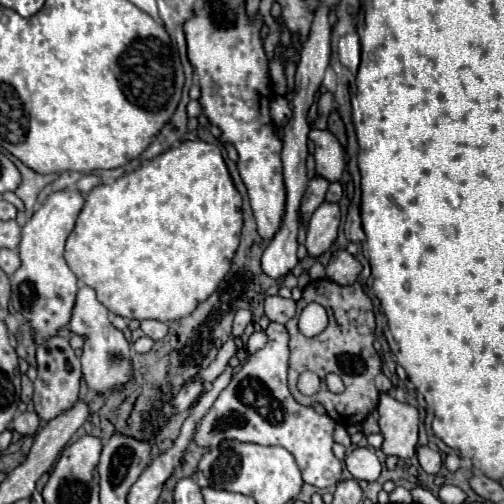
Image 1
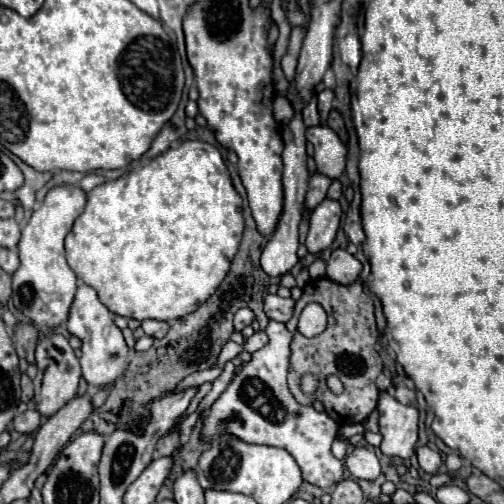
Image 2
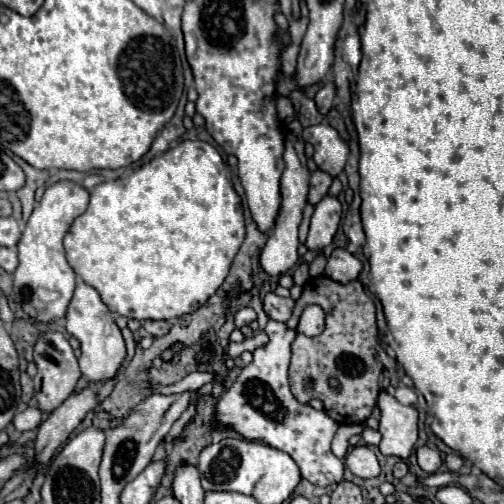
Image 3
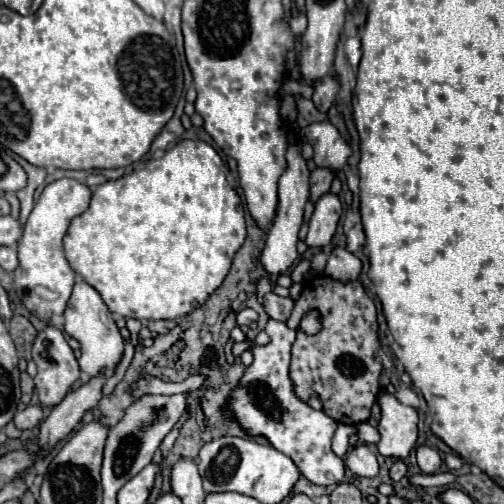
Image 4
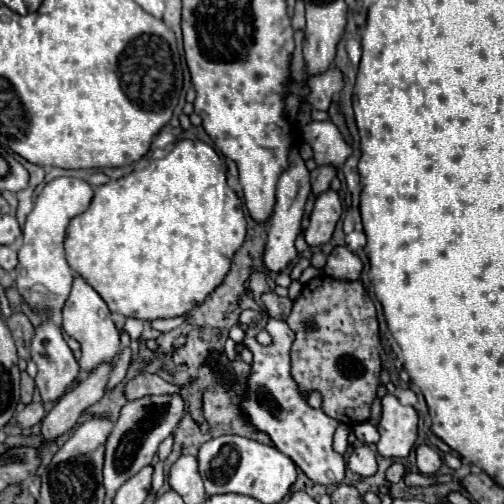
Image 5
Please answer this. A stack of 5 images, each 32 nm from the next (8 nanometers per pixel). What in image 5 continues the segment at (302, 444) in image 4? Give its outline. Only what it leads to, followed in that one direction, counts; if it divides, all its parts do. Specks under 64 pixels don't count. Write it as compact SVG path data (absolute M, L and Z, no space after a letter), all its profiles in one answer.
M270 318L266 330L272 336L270 346L260 346L256 338L244 336L242 344L252 350L252 376L248 378L248 392L246 400L242 402L242 412L248 414L250 424L266 432L274 446L290 456L296 466L316 484L338 484L344 478L344 458L334 452L332 436L338 426L338 420L326 416L320 408L312 408L306 402L306 396L300 392L298 384L290 374L290 346L294 340L294 332L286 324L286 320Z

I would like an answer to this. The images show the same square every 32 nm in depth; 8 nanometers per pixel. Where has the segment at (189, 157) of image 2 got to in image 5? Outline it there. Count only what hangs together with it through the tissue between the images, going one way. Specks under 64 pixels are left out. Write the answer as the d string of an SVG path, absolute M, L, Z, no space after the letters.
M180 140L180 142L174 144L174 148L164 158L141 159L131 166L121 167L118 180L112 180L108 184L98 186L96 192L94 192L90 208L84 214L70 220L68 230L66 230L64 248L66 248L66 260L70 264L70 268L74 272L78 272L100 294L100 298L108 304L110 312L118 312L118 314L140 318L140 320L158 320L158 318L182 316L182 314L190 312L194 306L202 304L206 300L206 296L224 280L224 276L226 276L226 272L230 268L230 260L232 260L234 252L242 246L244 236L246 236L246 218L244 218L242 202L238 200L234 190L226 184L226 168L222 166L220 156L206 142Z

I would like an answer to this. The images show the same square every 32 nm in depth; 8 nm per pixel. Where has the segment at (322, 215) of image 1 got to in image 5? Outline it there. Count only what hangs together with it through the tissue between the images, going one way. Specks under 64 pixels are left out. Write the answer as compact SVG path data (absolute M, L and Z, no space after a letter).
M332 188L322 192L316 198L314 210L310 214L310 226L306 230L308 246L322 246L324 242L328 242L336 222L340 220L340 214L342 214L342 204L338 194Z

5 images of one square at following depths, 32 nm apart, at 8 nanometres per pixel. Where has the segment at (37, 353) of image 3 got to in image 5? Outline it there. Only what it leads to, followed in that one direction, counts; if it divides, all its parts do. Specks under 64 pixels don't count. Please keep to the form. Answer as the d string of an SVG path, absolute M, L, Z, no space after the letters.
M48 310L48 318L34 330L34 336L32 336L32 342L30 342L30 348L32 348L32 360L36 362L38 366L38 374L36 374L36 386L42 394L42 400L52 400L56 402L64 392L66 388L76 380L78 376L78 362L74 360L74 354L72 350L68 348L66 340L62 338L62 328L54 322L52 318L52 312Z

